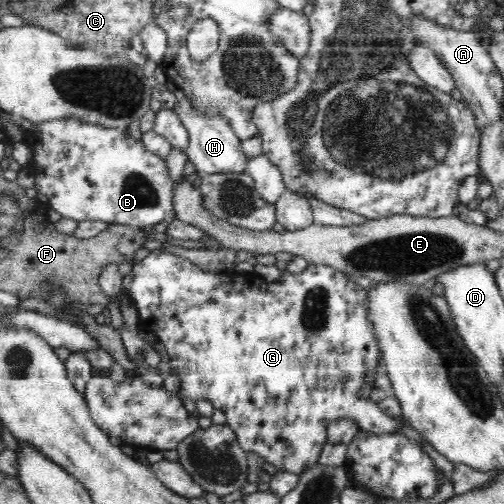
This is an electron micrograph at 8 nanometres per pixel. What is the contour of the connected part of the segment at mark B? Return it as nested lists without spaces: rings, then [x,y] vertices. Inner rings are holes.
[[[72,118],[70,120],[50,120],[50,122],[40,122],[40,124],[26,125],[25,139],[23,142],[32,150],[32,155],[34,155],[28,169],[29,173],[36,181],[35,188],[38,192],[48,197],[49,202],[46,207],[53,208],[56,212],[59,212],[62,217],[72,218],[78,222],[101,220],[110,224],[138,225],[138,227],[148,229],[151,229],[155,224],[164,221],[166,221],[169,225],[174,219],[176,219],[173,209],[174,183],[170,179],[166,161],[160,156],[157,156],[157,154],[146,150],[141,140],[133,138],[131,134],[127,132],[126,128],[106,128],[101,125],[86,124],[76,118]]]

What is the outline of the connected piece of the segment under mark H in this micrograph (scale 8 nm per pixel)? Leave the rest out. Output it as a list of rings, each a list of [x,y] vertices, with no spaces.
[[[185,97],[182,102],[178,102],[177,116],[180,118],[182,125],[188,131],[190,144],[186,155],[190,162],[194,163],[199,174],[214,174],[222,172],[246,172],[247,157],[242,150],[241,139],[232,130],[228,120],[224,117],[214,116],[207,118],[204,108],[193,108],[193,105]]]

